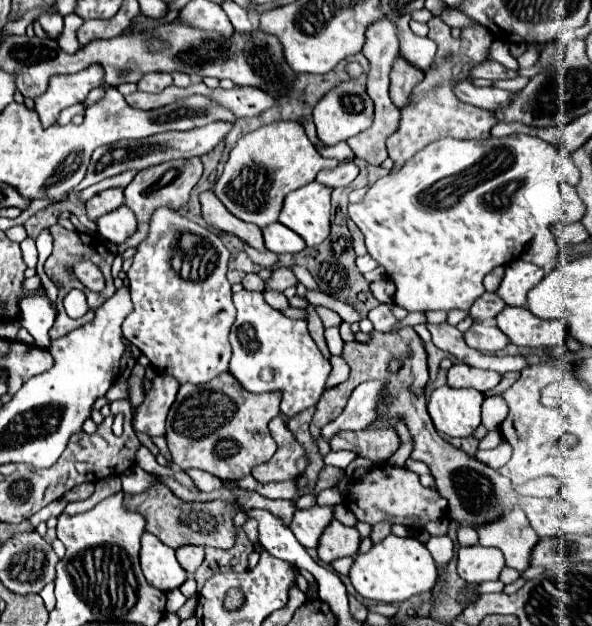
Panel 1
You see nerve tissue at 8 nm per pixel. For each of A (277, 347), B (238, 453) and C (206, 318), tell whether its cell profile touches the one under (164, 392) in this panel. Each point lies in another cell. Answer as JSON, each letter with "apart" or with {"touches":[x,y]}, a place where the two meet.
{"A":"apart","B":{"touches":[169,410]},"C":{"touches":[169,375]}}

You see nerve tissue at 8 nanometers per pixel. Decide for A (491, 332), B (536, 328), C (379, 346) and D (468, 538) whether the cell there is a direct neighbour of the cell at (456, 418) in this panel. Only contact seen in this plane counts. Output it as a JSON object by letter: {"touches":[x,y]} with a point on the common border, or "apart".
{"A":"apart","B":"apart","C":{"touches":[432,421]},"D":"apart"}

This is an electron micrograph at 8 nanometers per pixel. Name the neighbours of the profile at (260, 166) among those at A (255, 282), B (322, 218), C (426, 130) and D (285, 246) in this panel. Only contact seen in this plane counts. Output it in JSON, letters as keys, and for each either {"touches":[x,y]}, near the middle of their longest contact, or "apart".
{"A":"apart","B":{"touches":[288,193]},"C":"apart","D":{"touches":[269,224]}}

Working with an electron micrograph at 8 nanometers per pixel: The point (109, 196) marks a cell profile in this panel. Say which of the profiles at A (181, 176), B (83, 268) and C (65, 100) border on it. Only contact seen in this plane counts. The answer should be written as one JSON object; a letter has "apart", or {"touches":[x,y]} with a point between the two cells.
{"A":{"touches":[122,196]},"B":"apart","C":"apart"}

